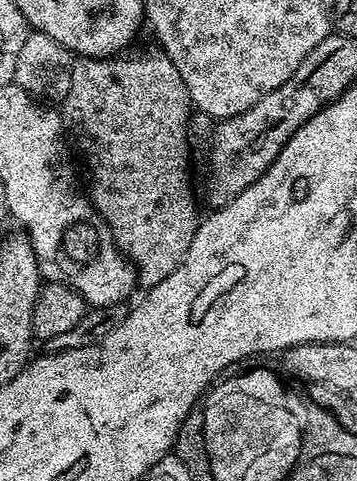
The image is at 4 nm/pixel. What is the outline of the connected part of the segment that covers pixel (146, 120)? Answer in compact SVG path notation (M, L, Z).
M153 47L154 49L138 48L131 48L121 55L113 57L79 56L74 61L72 83L68 87L68 95L60 103L60 112L65 132L71 138L74 136L78 140L78 145L82 148L83 155L86 156L86 165L90 168L91 181L88 196L94 210L109 227L110 234L114 237L114 242L118 244L118 249L123 257L134 265L134 269L138 273L138 285L149 287L160 283L160 279L168 279L168 275L172 275L172 271L176 271L176 267L184 259L184 255L196 235L200 212L198 213L197 207L194 206L194 193L190 190L190 113L192 114L192 106L188 87L184 87L184 79L180 79L180 71L176 71L172 59L168 59L165 51L158 47Z

